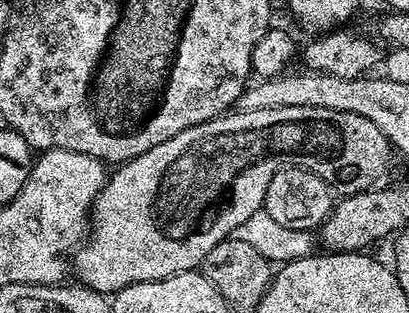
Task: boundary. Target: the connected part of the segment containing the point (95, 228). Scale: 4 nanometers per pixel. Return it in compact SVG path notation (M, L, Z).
M261 108L260 110L241 110L228 112L218 118L210 118L208 122L197 124L193 128L185 128L185 132L177 132L177 136L169 136L169 140L161 140L149 152L141 152L141 156L130 158L122 163L119 170L110 175L103 191L95 197L95 204L91 207L89 219L89 233L79 249L73 254L73 274L76 274L78 281L91 290L96 290L98 294L113 296L121 288L129 284L141 284L142 282L156 282L165 280L174 274L184 274L186 270L195 270L202 267L205 256L217 248L226 238L232 237L245 220L249 220L258 210L263 209L263 201L269 192L269 184L277 171L284 168L299 168L306 164L312 174L323 179L328 186L332 187L334 193L339 196L348 194L360 194L363 190L372 189L387 174L387 169L391 166L391 154L393 147L391 142L373 124L373 120L365 120L365 116L357 116L357 112L333 112L333 108Z

